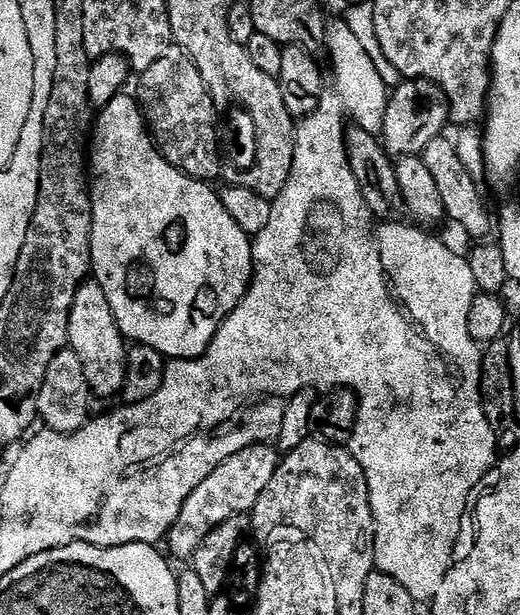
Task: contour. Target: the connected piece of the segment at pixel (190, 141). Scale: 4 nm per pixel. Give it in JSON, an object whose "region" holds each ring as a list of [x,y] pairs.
{"region":[[[174,46],[164,54],[164,58],[152,62],[152,66],[140,74],[139,80],[142,81],[138,84],[136,99],[159,152],[185,176],[214,182],[224,160],[220,155],[220,132],[216,127],[216,118],[214,122],[216,100],[205,85],[200,70],[181,48]]]}

